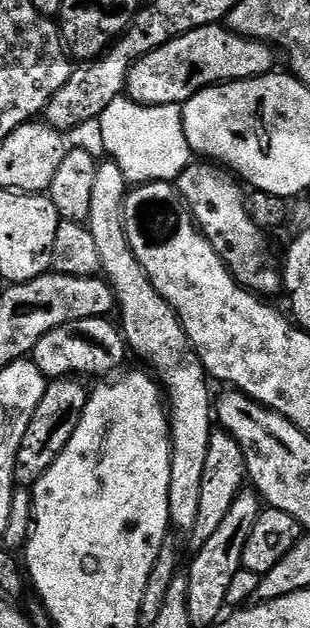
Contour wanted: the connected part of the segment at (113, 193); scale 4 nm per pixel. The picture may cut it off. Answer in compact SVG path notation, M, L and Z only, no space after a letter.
M113 160L99 161L92 205L84 224L92 232L92 241L100 252L101 273L114 289L116 314L122 317L122 337L126 339L127 347L147 362L145 365L164 391L172 448L172 480L168 484L170 525L175 531L188 532L196 524L200 512L200 483L204 481L204 464L208 461L208 440L216 428L216 410L212 405L212 394L210 398L211 383L206 369L192 348L178 314L168 300L156 292L148 272L144 272L144 264L136 260L136 252L132 252L132 244L128 244L128 232L124 232L127 193L128 184L124 172L120 172L120 164Z

